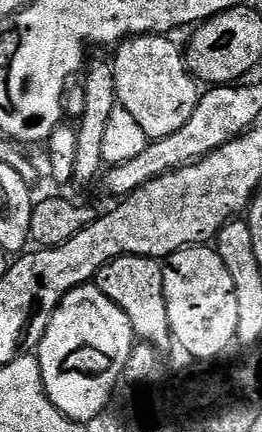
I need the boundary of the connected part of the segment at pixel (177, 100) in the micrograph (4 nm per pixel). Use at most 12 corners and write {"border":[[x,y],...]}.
{"border":[[160,34],[113,51],[117,105],[150,140],[180,132],[199,83]]}

